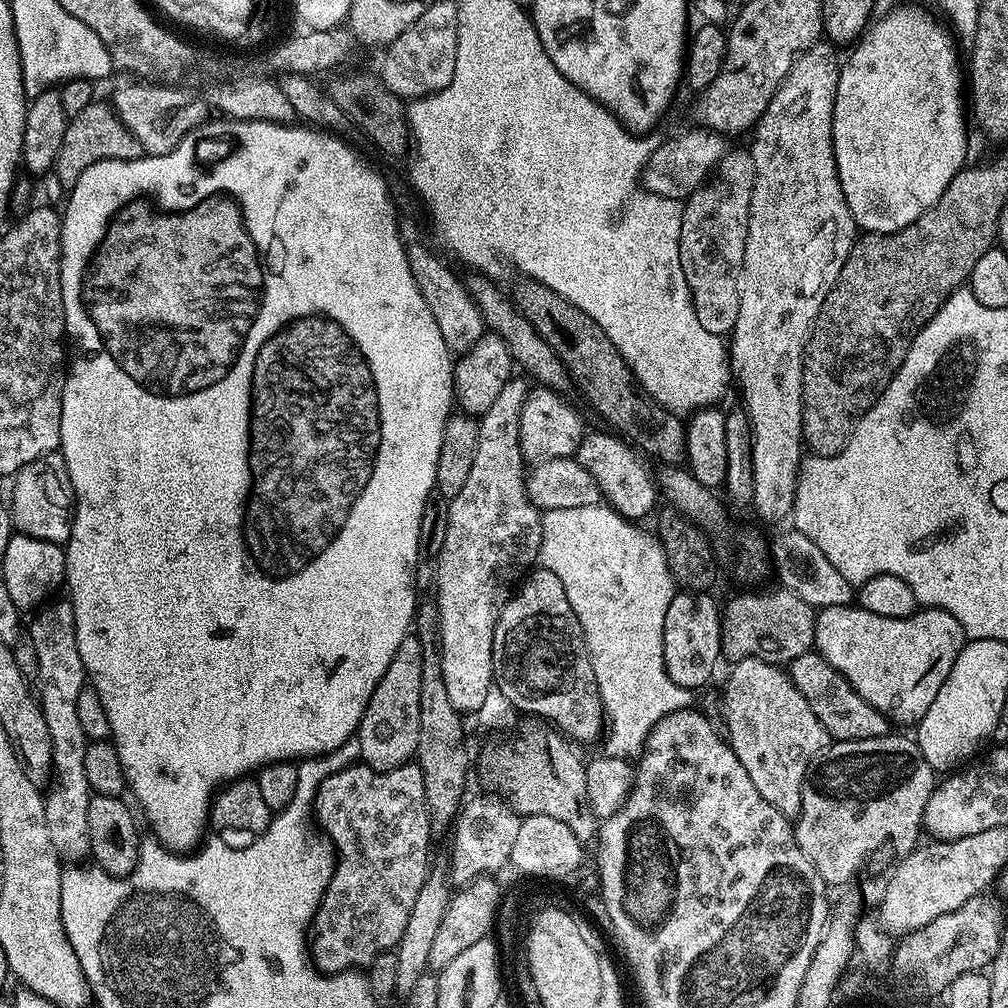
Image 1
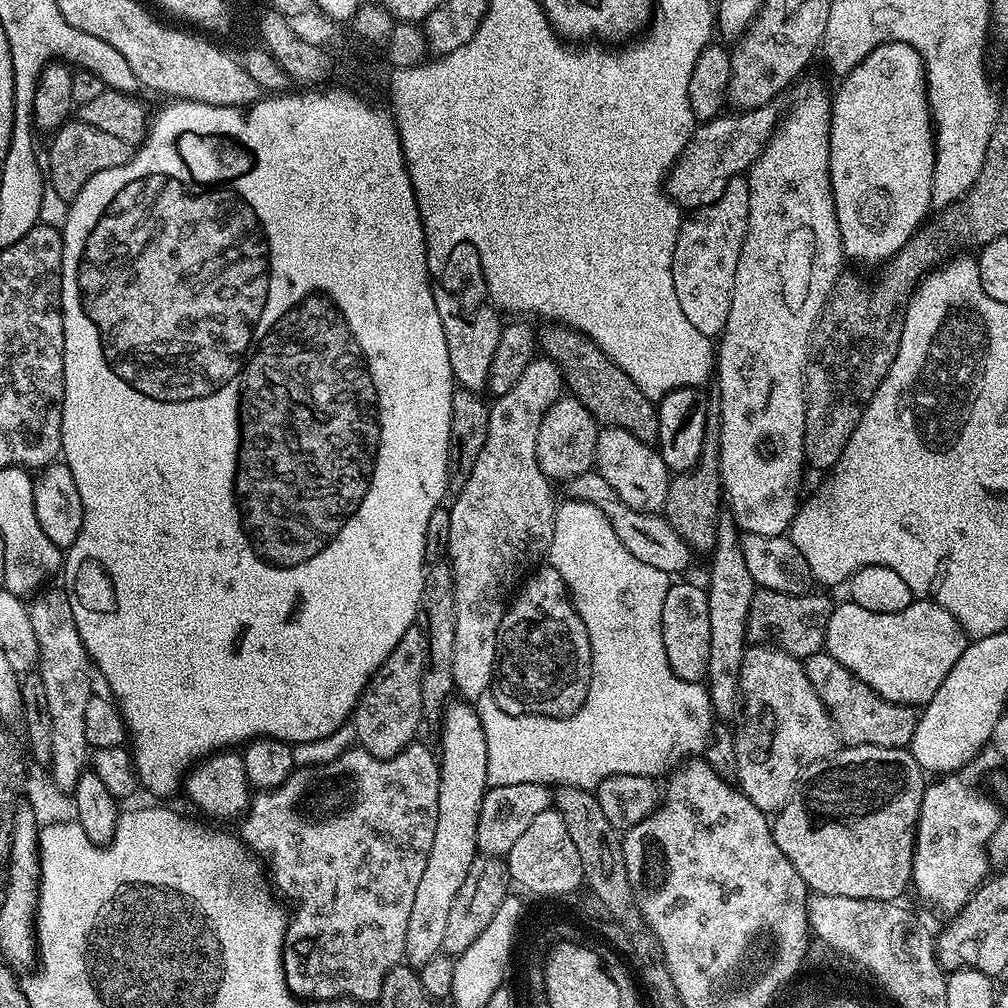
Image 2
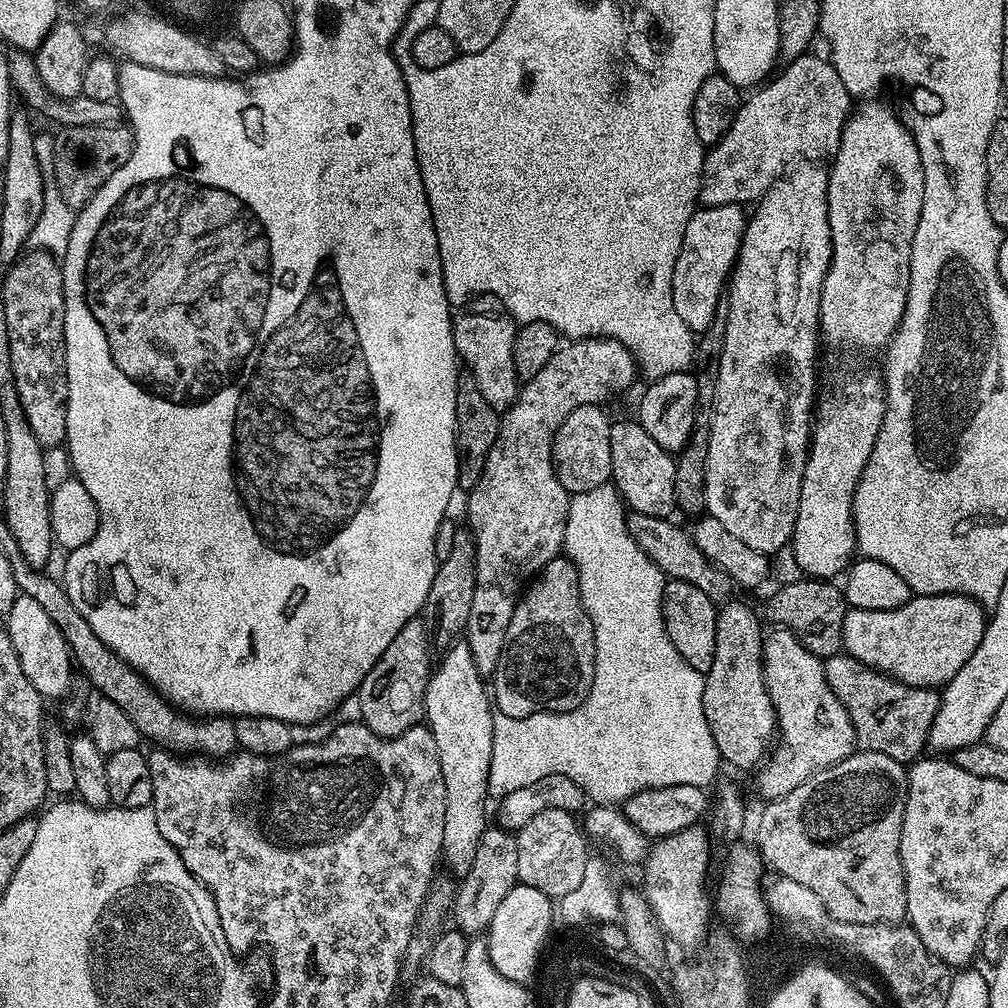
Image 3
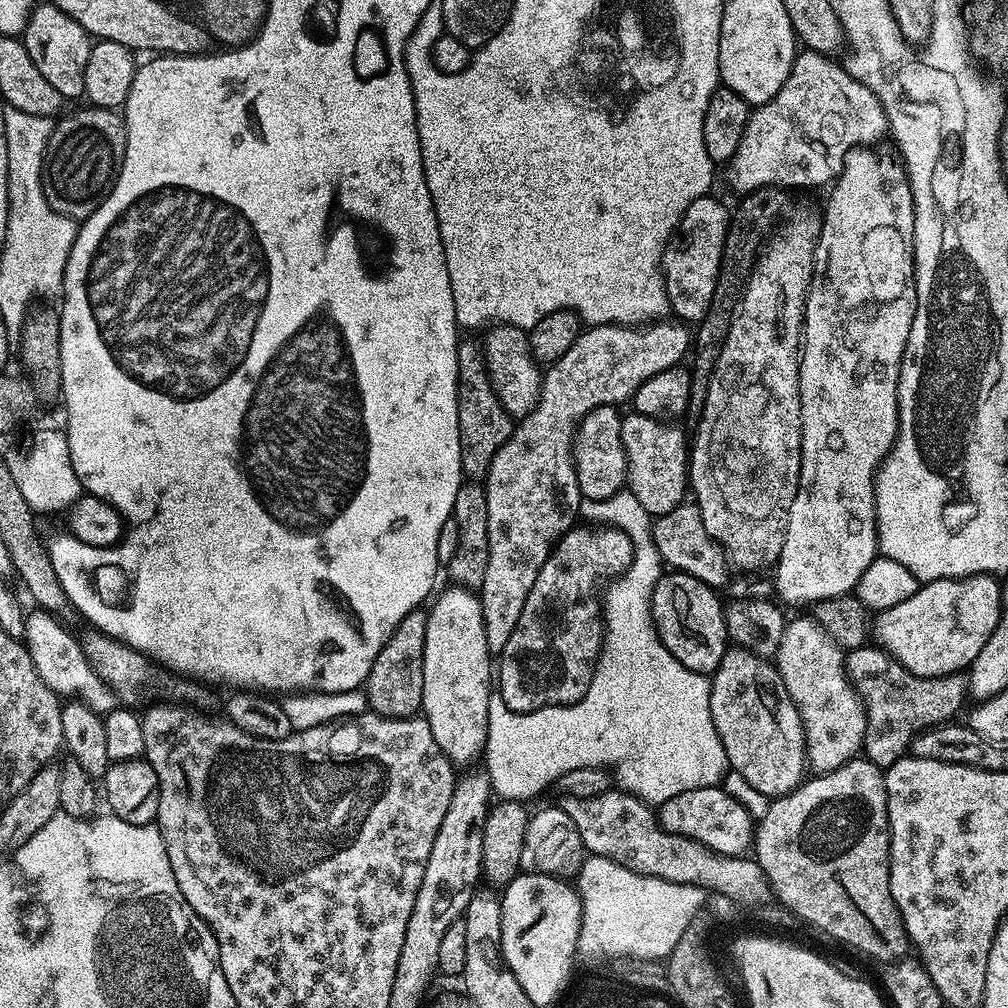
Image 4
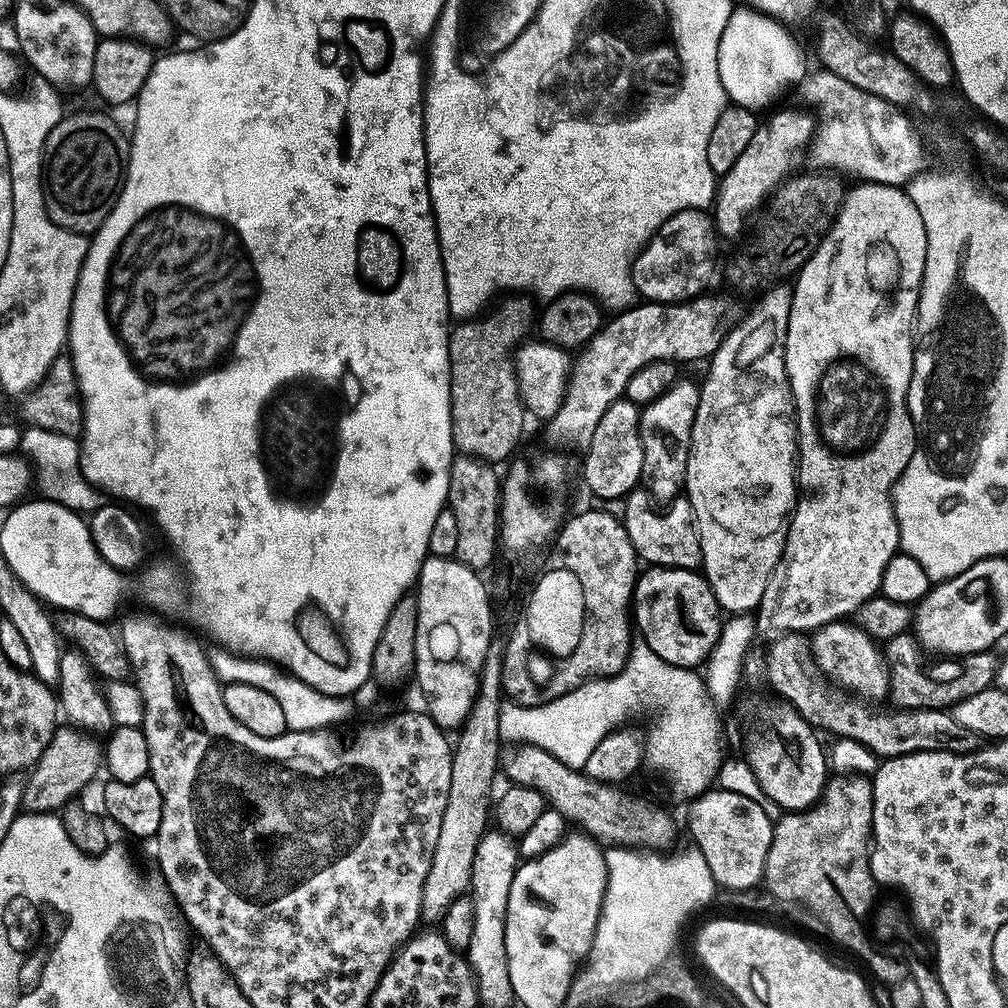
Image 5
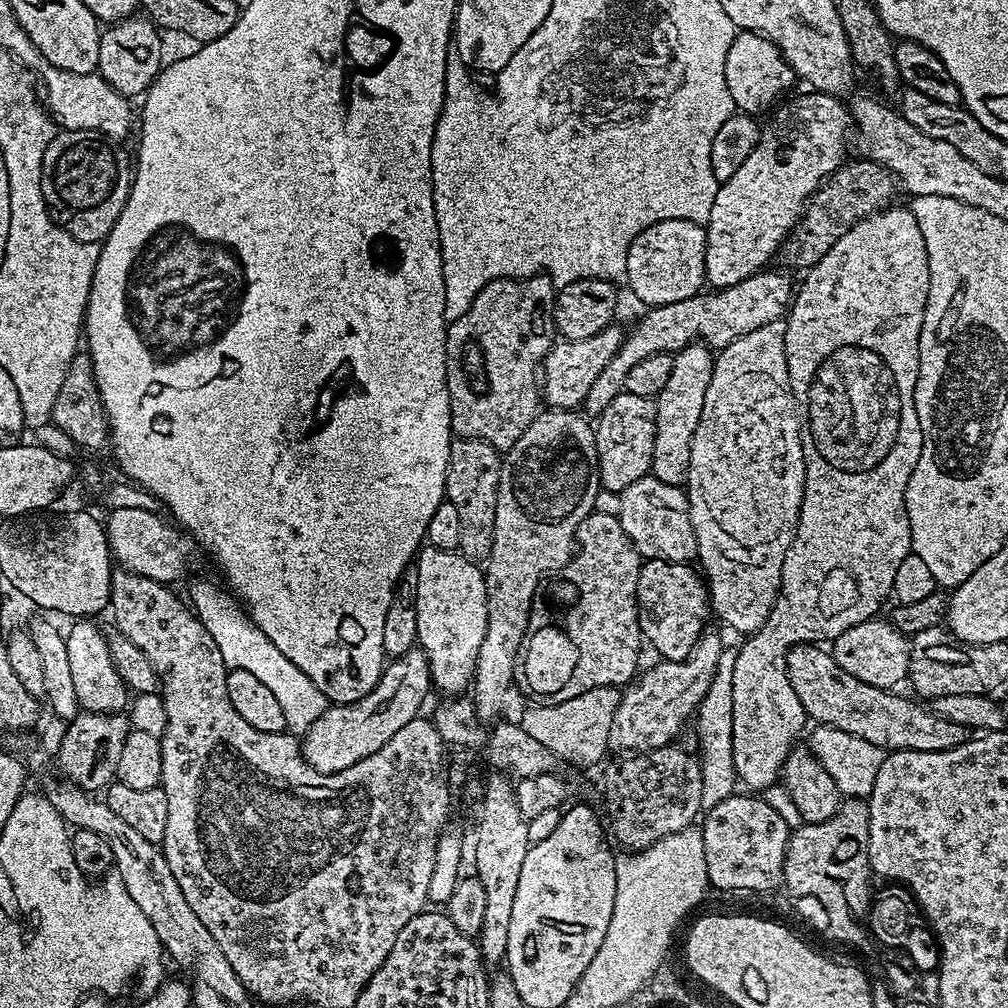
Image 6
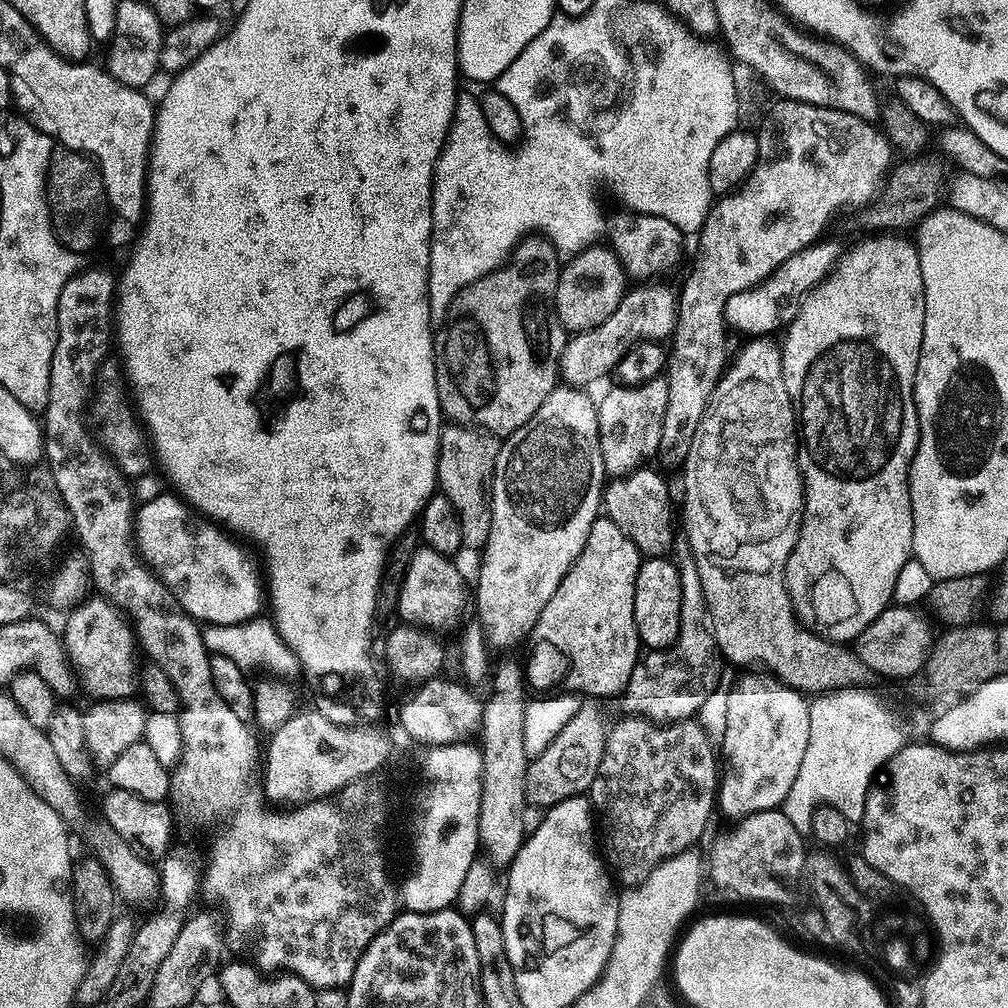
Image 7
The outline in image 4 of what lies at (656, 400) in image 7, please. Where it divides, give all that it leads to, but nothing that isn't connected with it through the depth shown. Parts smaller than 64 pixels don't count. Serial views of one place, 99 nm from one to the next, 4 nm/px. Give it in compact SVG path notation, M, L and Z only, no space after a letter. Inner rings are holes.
M607 404L586 414L576 431L572 458L576 462L576 477L580 495L585 501L605 500L625 487L628 478L626 450L622 446L622 412Z

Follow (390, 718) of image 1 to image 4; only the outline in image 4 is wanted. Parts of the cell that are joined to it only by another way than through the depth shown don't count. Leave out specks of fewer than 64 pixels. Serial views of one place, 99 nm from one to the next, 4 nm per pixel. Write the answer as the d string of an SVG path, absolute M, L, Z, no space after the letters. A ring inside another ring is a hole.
M423 607L416 608L390 634L388 641L382 646L378 658L374 658L374 666L366 681L368 707L379 716L390 718L406 718L415 716L421 711L422 702L422 654L426 646L427 611Z

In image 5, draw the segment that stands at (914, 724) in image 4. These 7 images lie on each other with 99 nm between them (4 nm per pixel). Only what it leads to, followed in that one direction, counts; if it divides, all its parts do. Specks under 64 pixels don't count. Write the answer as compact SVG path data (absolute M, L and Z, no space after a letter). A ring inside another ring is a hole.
M911 635L896 636L887 641L886 660L890 665L890 700L897 709L938 708L951 709L959 700L971 698L981 690L993 687L996 676L996 660L991 651L975 652L959 658L940 658L928 669L920 661L922 649Z

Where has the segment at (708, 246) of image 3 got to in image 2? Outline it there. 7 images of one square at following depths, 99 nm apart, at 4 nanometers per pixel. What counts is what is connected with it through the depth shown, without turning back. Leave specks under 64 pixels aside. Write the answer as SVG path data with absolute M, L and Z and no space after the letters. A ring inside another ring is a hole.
M736 176L726 186L726 190L722 190L722 198L718 198L718 202L714 202L705 208L695 209L691 214L683 217L680 225L680 232L676 236L676 245L674 246L674 254L672 255L672 273L674 274L674 294L678 294L678 306L682 306L682 314L686 314L686 318L698 331L709 338L719 337L726 326L726 318L730 318L730 302L732 301L732 291L734 290L734 270L738 270L738 254L742 250L742 242L744 241L744 231L748 228L748 203L750 202L750 194L748 193L748 181L744 176Z

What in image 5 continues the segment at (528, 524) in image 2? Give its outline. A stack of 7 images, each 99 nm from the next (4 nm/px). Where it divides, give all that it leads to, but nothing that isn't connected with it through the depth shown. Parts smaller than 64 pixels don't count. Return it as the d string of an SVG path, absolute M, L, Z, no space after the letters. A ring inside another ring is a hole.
M701 294L682 304L640 302L617 311L612 321L605 323L595 338L579 349L580 356L571 361L568 388L564 391L558 414L547 421L544 436L560 448L573 448L577 454L588 447L602 414L614 401L624 396L626 386L642 366L659 360L704 360L718 350L726 335L724 304L716 296Z

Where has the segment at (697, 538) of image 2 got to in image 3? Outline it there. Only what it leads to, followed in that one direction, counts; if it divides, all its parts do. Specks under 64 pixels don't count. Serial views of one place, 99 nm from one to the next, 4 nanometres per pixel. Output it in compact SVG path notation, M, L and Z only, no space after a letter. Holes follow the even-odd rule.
M727 307L716 310L716 318L710 322L705 332L699 333L694 357L694 375L698 382L698 402L694 410L694 430L684 449L675 457L674 494L677 509L682 513L699 513L704 508L704 479L706 478L706 449L710 446L710 418L714 410L714 390L718 386L718 366L722 358L722 346L726 342Z

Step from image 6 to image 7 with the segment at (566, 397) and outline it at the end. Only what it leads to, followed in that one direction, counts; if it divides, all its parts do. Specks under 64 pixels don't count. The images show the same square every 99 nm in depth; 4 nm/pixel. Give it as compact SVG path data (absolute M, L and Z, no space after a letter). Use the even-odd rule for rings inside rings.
M644 284L641 288L629 287L624 293L622 302L602 326L594 326L594 330L577 332L564 345L564 352L560 355L560 376L565 385L587 389L588 384L600 380L604 375L611 373L620 359L636 344L643 344L646 340L664 342L671 337L676 328L676 309L678 307L678 296L675 291L671 292L664 284Z

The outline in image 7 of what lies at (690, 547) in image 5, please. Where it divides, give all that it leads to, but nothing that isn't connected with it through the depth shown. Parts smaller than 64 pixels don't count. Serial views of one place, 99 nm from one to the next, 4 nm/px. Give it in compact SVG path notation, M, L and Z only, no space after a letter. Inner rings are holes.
M641 466L627 476L607 481L602 497L602 508L607 519L612 520L634 542L641 554L648 558L664 558L672 548L672 539L678 532L678 520L672 517L672 496L668 484L659 476L661 473L652 466Z

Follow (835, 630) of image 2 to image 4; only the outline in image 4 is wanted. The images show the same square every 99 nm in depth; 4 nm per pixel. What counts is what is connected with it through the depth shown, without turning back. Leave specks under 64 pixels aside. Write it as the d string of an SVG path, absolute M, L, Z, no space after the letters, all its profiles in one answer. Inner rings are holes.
M987 574L961 576L954 580L929 580L921 583L919 590L910 594L906 602L898 602L898 606L890 606L890 610L875 613L870 624L871 635L879 647L902 662L906 670L919 676L934 678L964 672L971 668L982 646L986 646L990 634L994 634L994 626L998 626L1001 587L997 577Z

